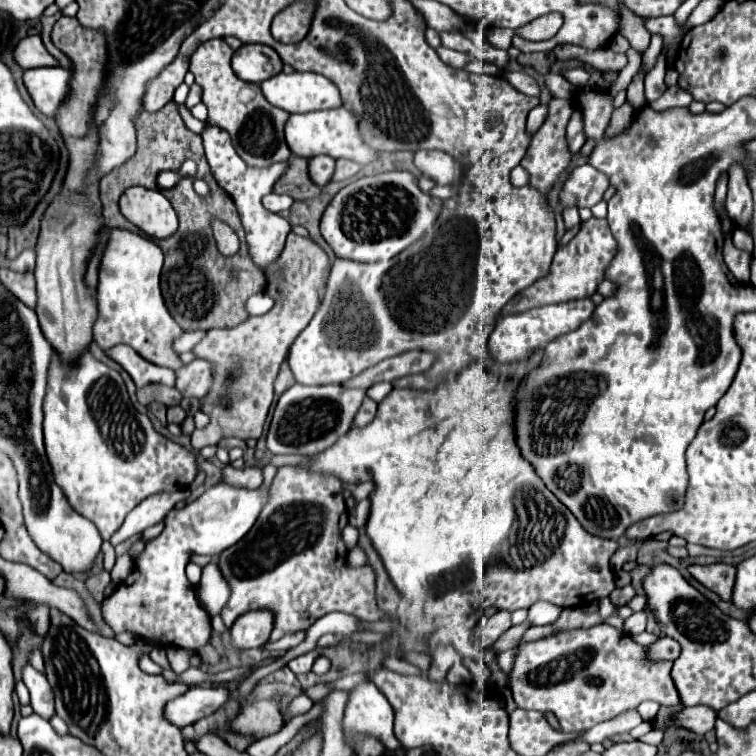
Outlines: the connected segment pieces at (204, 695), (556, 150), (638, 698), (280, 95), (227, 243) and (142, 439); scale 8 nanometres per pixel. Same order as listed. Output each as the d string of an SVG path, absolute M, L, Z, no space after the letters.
M226 685L218 687L190 687L184 695L172 699L164 707L164 717L168 723L176 725L178 729L196 723L202 717L212 715L216 709L220 709L228 699Z
M552 97L550 103L548 103L548 115L546 115L542 127L532 135L530 147L528 147L522 163L520 163L530 173L530 185L536 187L542 193L548 193L548 189L558 179L558 175L568 167L568 161L572 157L572 153L566 147L566 139L564 139L566 123L568 123L568 119L566 119L566 99L554 99Z
M600 623L590 629L572 629L558 633L554 637L538 639L532 643L524 643L518 647L516 663L512 669L512 695L518 707L534 709L534 711L554 711L560 721L562 733L580 733L596 723L608 721L624 711L636 709L642 701L656 701L664 707L680 707L682 701L678 689L670 677L672 661L656 661L650 659L648 647L636 643L630 635L620 629Z
M278 73L260 83L260 87L268 103L288 113L334 109L342 105L338 87L318 73Z
M214 221L212 229L214 229L214 237L216 237L220 253L234 255L238 251L238 247L240 247L240 241L238 241L236 233L226 223L222 223L222 221Z
M84 349L74 363L62 361L56 351L52 353L44 397L44 443L56 483L64 489L70 505L98 527L102 539L110 539L140 501L156 493L182 491L198 473L194 455L154 431L150 419L132 407L120 373L96 361L90 349Z

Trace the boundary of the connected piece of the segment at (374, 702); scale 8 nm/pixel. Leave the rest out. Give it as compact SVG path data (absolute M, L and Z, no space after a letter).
M364 681L350 691L346 711L344 711L344 737L350 743L350 737L356 733L366 733L378 737L388 751L402 749L400 741L392 733L392 707L388 699L372 685L372 681Z

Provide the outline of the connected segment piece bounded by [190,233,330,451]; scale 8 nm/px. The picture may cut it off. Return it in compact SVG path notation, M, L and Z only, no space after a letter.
M290 233L282 255L264 273L270 281L268 291L276 299L276 305L268 313L250 317L234 329L210 329L194 347L196 357L214 363L212 393L208 393L206 405L202 407L202 411L210 417L210 425L194 429L190 435L196 451L206 445L218 445L218 441L226 437L260 439L274 397L274 379L288 355L290 345L310 323L316 307L320 307L320 293L330 275L330 261L324 249L310 237L296 237Z

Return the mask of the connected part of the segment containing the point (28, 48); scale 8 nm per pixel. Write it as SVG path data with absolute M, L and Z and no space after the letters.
M30 35L22 39L14 49L14 59L22 69L36 69L36 67L56 67L58 61L46 51L40 35Z

